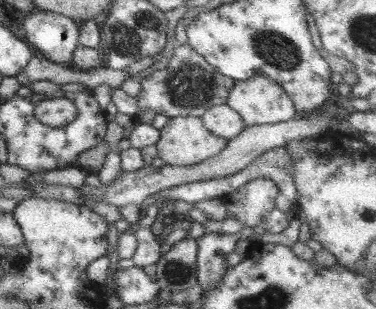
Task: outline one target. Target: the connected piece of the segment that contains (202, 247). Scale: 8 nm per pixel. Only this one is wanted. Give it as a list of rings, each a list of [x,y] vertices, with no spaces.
[[[205,233],[197,240],[197,280],[204,292],[219,286],[226,270],[224,255],[234,251],[238,234]]]

